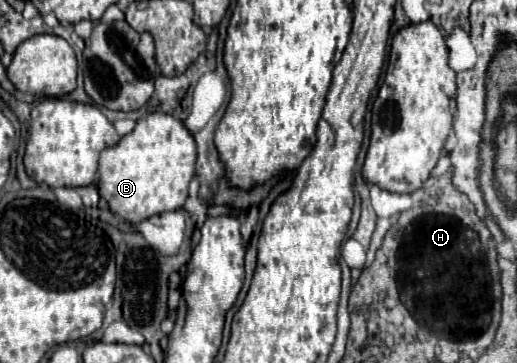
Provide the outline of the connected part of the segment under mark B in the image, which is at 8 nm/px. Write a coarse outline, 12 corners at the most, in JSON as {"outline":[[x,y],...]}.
{"outline":[[150,113],[100,153],[100,195],[134,225],[188,197],[196,141]]}

